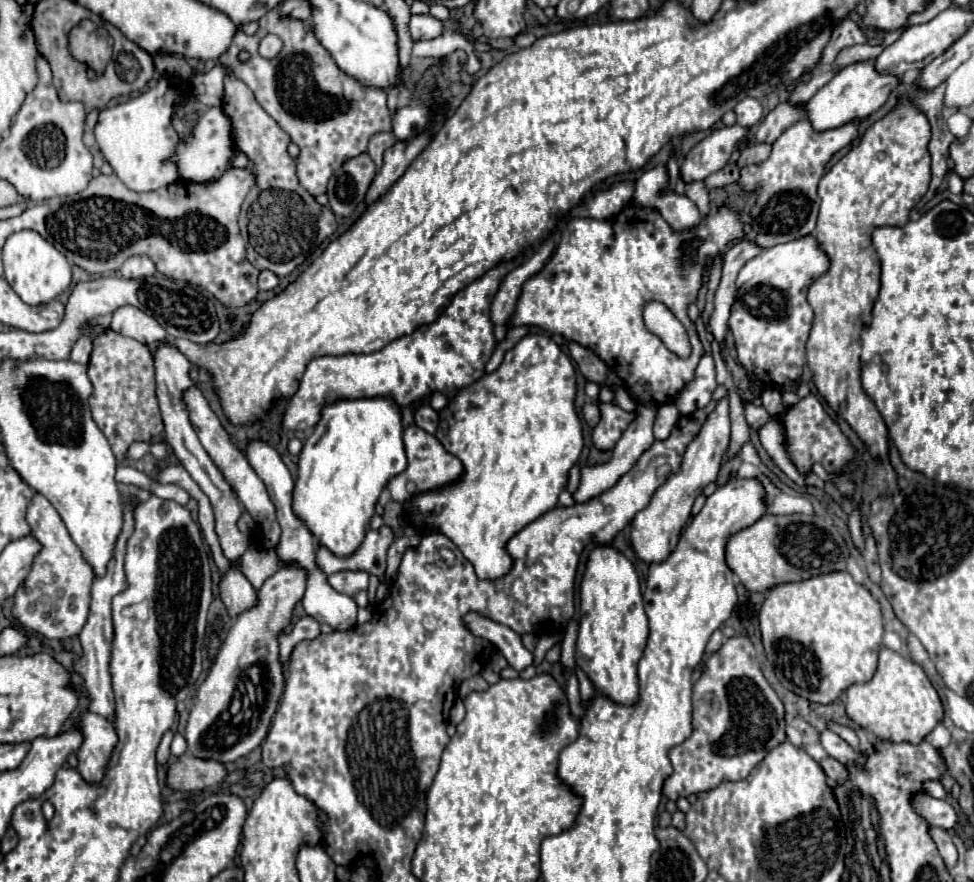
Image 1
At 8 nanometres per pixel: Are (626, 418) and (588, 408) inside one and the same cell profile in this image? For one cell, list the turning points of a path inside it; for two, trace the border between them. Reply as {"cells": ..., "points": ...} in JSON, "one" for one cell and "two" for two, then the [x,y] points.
{"cells":"two","points":[[590,430],[592,428],[595,428],[599,424],[599,421],[601,420],[601,410],[599,409],[598,404]]}

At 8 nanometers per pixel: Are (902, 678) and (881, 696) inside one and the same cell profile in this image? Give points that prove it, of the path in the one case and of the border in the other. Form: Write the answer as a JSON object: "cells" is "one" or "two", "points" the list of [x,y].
{"cells":"one","points":[[881,694]]}

